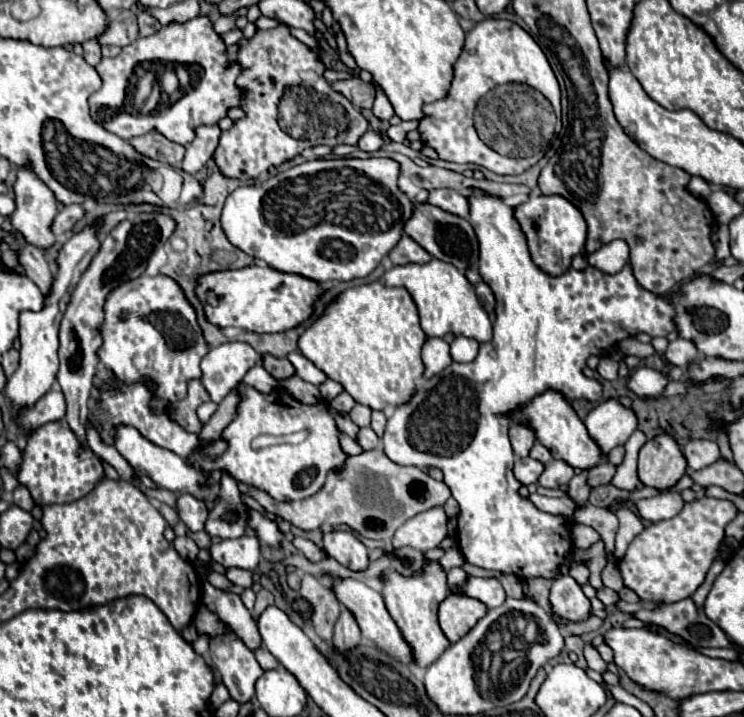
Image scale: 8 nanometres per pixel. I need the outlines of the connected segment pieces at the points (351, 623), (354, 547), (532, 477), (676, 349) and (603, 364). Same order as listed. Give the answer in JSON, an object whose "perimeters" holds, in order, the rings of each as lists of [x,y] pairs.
{"perimeters":[[[[342,608],[342,614],[334,626],[334,638],[332,644],[336,646],[336,650],[340,650],[340,654],[344,654],[344,650],[352,650],[352,646],[360,644],[360,628],[354,620],[354,616]]],[[[330,528],[322,534],[322,544],[332,558],[352,570],[364,570],[368,566],[368,550],[352,532]]],[[[530,456],[528,458],[516,458],[516,462],[514,462],[514,476],[524,486],[538,482],[538,476],[542,474],[542,470],[544,470],[544,464],[536,462]]],[[[676,338],[674,342],[670,342],[670,346],[666,350],[666,358],[674,366],[686,368],[690,362],[702,358],[702,354],[700,354],[700,350],[696,350],[696,344],[694,342],[688,342],[684,338]]],[[[600,358],[600,364],[596,370],[604,380],[616,380],[618,378],[618,362],[612,358]]]]}

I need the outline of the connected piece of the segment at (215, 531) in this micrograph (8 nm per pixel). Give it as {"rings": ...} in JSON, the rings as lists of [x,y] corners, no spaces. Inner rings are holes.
{"rings":[[[222,474],[220,482],[220,502],[210,510],[204,530],[210,536],[240,538],[246,530],[246,504],[242,502],[236,480],[230,474]]]}

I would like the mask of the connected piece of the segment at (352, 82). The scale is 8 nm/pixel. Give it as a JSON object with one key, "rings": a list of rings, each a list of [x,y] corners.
{"rings":[[[360,78],[336,80],[330,86],[336,92],[344,94],[356,108],[372,108],[372,104],[374,104],[374,86],[362,82]]]}

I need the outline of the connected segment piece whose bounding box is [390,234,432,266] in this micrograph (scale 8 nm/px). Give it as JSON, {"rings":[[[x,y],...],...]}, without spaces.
{"rings":[[[404,234],[402,240],[398,242],[398,246],[390,252],[390,260],[394,266],[410,264],[410,262],[426,264],[432,260],[432,256],[418,242],[412,242],[412,238],[408,238],[408,234]]]}

